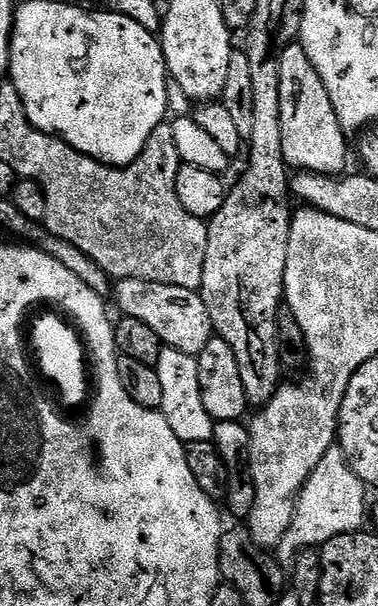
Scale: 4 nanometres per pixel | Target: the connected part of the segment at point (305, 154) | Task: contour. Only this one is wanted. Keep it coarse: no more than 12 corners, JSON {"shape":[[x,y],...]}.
{"shape":[[298,42],[280,58],[291,169],[347,171],[347,133]]}

